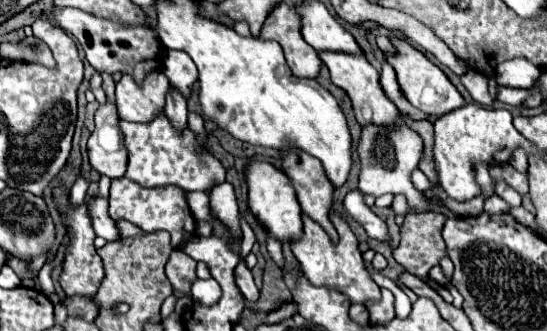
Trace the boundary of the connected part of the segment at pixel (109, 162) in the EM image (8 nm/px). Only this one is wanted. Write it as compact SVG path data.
M102 72L102 89L108 102L96 112L96 128L88 138L88 160L90 166L108 178L122 178L126 170L126 148L118 128L116 114L115 82L113 76Z

